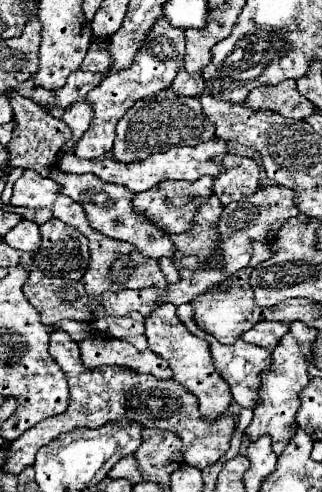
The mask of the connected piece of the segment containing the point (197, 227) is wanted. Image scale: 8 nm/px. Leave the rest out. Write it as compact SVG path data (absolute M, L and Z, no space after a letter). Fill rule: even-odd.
M210 193L208 201L196 209L194 221L186 233L172 235L172 243L176 245L176 259L186 255L198 255L200 261L216 255L216 221L222 213L222 205L214 193Z

